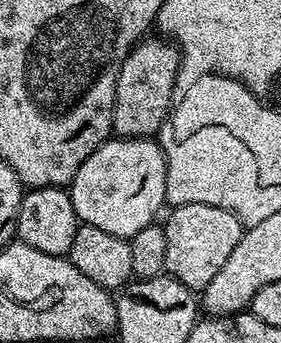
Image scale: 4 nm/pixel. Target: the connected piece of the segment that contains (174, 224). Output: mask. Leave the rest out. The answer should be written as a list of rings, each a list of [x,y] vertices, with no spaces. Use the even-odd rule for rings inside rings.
[[[210,204],[177,206],[171,213],[168,222],[163,223],[166,232],[164,269],[167,277],[177,278],[194,292],[202,292],[206,284],[214,280],[222,264],[226,264],[230,252],[234,252],[234,244],[238,244],[242,233],[242,223],[238,216],[226,212],[226,208],[214,208]]]

